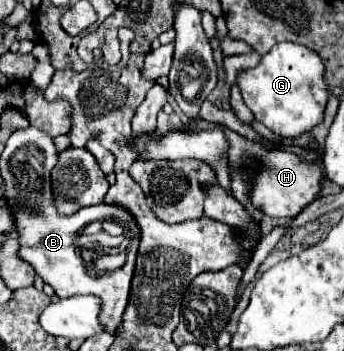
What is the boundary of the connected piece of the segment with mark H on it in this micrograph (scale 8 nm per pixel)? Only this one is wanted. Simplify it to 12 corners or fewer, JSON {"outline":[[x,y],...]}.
{"outline":[[227,127],[229,165],[259,161],[251,203],[297,217],[321,197],[323,169]]}

